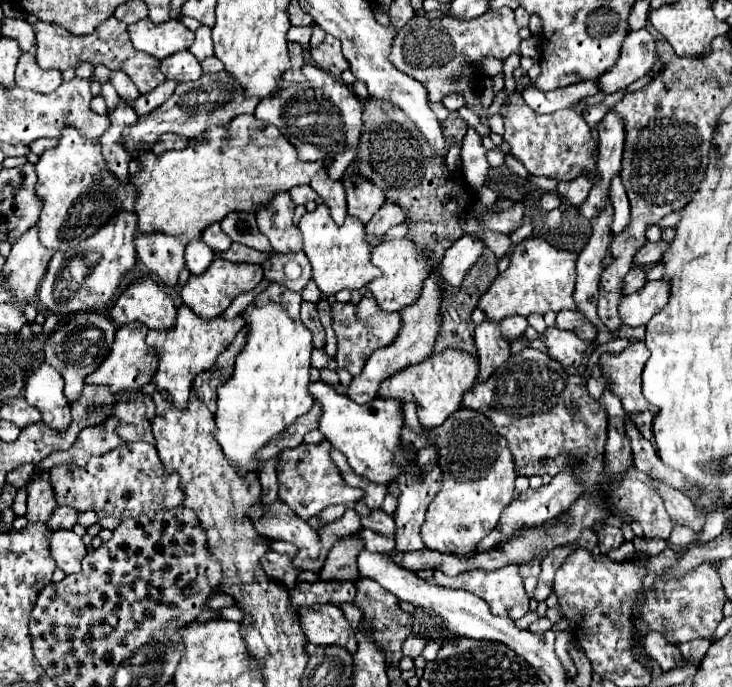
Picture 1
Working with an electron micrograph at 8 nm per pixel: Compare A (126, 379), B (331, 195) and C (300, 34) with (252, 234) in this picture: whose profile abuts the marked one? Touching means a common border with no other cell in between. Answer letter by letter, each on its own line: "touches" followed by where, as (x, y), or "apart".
A: apart
B: apart
C: apart

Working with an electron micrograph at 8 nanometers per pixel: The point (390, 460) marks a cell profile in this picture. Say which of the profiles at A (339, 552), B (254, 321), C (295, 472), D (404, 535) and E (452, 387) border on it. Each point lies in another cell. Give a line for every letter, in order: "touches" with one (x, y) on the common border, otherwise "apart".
A: apart
B: touches (310, 393)
C: touches (329, 442)
D: touches (413, 474)
E: touches (389, 398)

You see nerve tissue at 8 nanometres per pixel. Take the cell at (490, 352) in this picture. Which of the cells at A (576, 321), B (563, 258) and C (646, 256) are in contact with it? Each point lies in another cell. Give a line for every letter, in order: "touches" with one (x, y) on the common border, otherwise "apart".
A: apart
B: touches (492, 321)
C: apart

